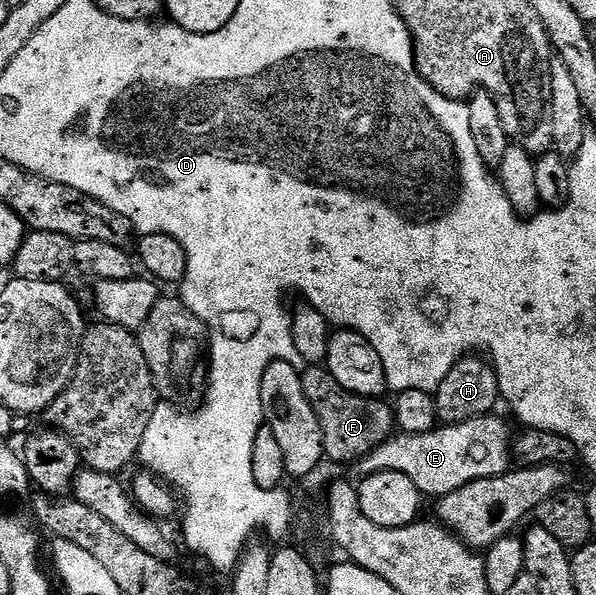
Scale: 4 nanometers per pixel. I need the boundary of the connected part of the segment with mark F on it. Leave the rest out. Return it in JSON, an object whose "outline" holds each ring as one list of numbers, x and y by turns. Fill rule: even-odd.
{"outline":[[307,367,302,370,305,395,319,420,323,436,323,452,335,461,358,463,372,453,378,445,396,432,395,410,386,400,358,397,345,391,323,367]]}

